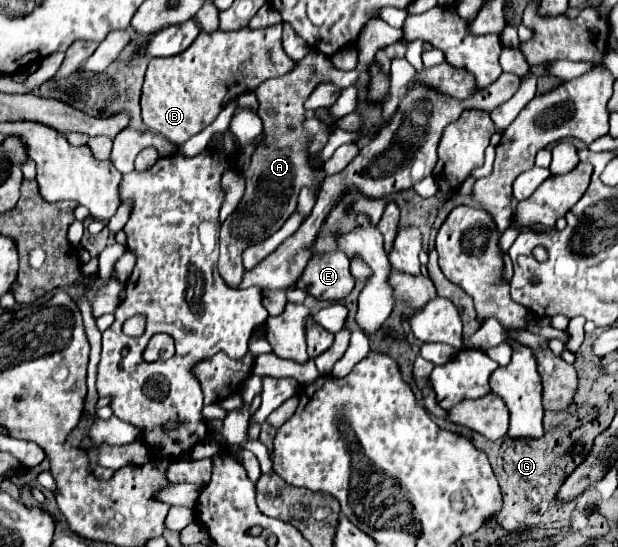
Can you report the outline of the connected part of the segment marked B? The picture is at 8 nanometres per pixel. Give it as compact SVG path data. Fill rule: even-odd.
M280 24L236 32L202 32L180 54L170 58L152 58L142 86L142 122L160 132L176 148L204 130L228 106L230 100L248 92L244 78L250 78L250 90L256 90L268 78L278 78L294 68L282 48Z

